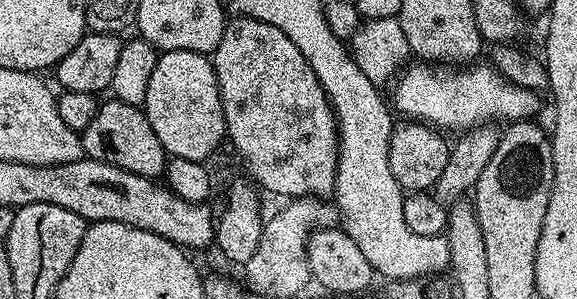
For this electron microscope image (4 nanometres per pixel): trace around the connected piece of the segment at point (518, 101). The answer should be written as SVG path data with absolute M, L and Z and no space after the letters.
M411 63L406 66L405 71L398 74L397 80L394 82L393 90L395 89L395 105L393 101L393 109L396 114L404 113L402 116L407 119L414 119L416 121L422 121L425 125L430 125L440 131L448 131L447 129L452 129L455 135L462 134L464 131L470 131L475 128L476 125L486 125L488 123L514 123L516 121L525 121L534 118L535 112L539 109L539 100L541 100L540 94L532 91L532 89L522 89L520 85L513 85L507 82L503 76L499 74L495 68L490 64L484 63L484 65L479 65L480 63L471 63L466 67L447 67L444 68L442 64L434 63Z

